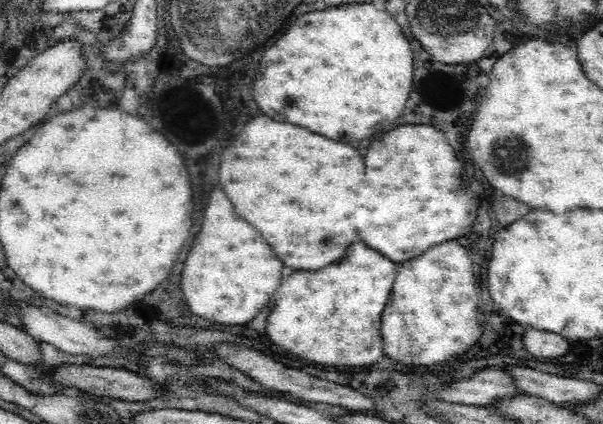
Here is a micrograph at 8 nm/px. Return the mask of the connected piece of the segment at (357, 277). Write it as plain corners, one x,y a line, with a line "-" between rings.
353,243
347,249
343,261
329,264
321,271
303,271
293,271
287,279
283,279
281,287
277,289
279,299
275,299
275,309
271,311
266,325
269,339
277,347
287,349
289,353
311,363
323,363
331,367
347,365
347,368
375,363
383,355
381,313
389,301
398,265
374,249
369,249
365,243

